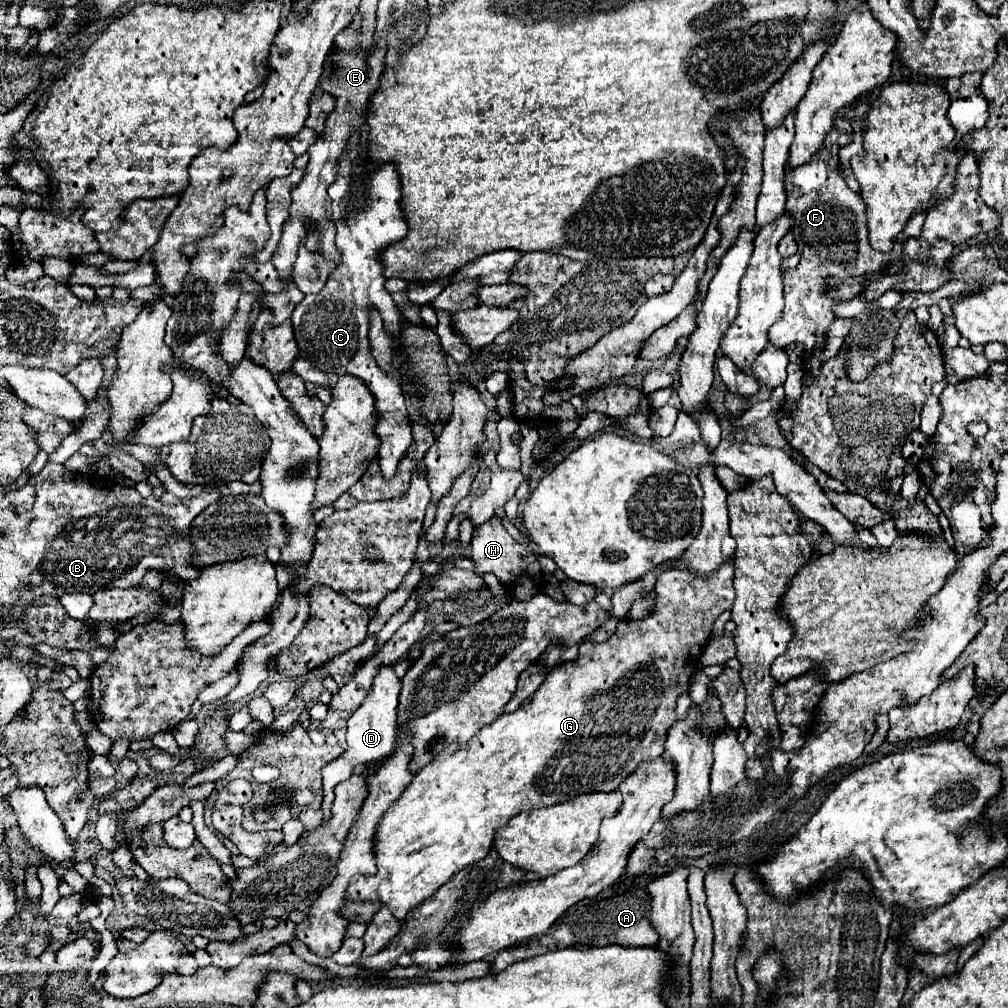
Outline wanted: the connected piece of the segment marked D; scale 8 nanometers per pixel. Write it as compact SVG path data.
M382 665L372 681L372 687L364 699L364 703L354 709L350 713L348 719L348 733L346 733L346 741L348 741L348 749L330 765L326 765L322 769L322 783L324 783L324 799L322 799L322 811L324 811L324 821L328 821L332 817L330 807L334 801L334 787L340 781L346 781L352 775L352 769L356 765L366 765L366 763L376 763L386 759L394 749L394 737L396 737L396 707L398 707L398 695L400 695L400 679L394 673L392 665Z

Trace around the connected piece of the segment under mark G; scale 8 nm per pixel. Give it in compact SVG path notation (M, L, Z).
M726 561L714 575L708 577L698 577L690 571L678 571L678 569L668 569L664 571L664 575L658 577L656 581L656 605L654 611L642 619L642 621L634 621L634 619L622 619L614 631L612 637L608 637L604 643L592 643L592 641L584 641L580 645L580 653L574 661L570 663L562 663L558 667L554 667L548 677L544 679L544 683L538 687L538 691L534 693L532 701L526 707L518 707L514 713L506 713L500 715L496 721L492 721L490 725L484 725L464 747L452 745L448 747L448 751L440 753L430 765L426 765L424 769L420 769L414 779L410 781L410 785L404 789L404 793L388 807L388 811L382 815L376 833L374 833L374 855L376 855L376 875L354 875L350 879L350 885L346 889L346 899L348 901L372 901L372 903L382 903L386 905L392 915L398 921L404 921L406 913L410 909L414 909L416 905L420 905L424 899L432 897L434 891L438 891L446 881L450 881L450 877L454 873L458 873L460 869L484 859L494 843L496 831L500 827L504 827L504 823L508 823L512 817L516 817L522 811L530 811L530 809L538 809L538 807L550 807L556 803L564 803L572 797L584 795L584 793L610 793L616 791L618 785L630 777L640 763L644 761L654 761L656 757L662 755L664 751L664 735L668 731L668 727L672 727L672 723L676 721L676 699L682 693L688 693L688 683L692 673L698 667L698 653L704 649L704 645L708 643L710 631L712 631L712 623L714 619L726 611L732 609L734 603L734 565L732 561Z

